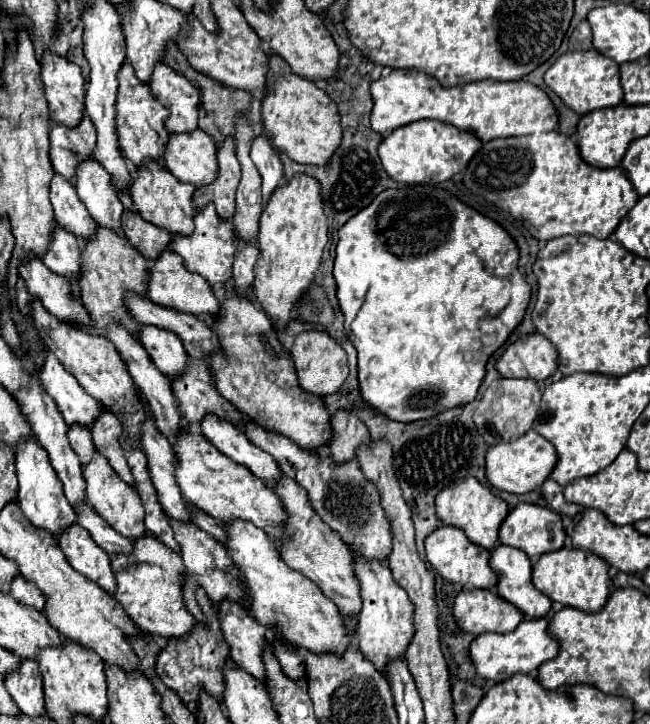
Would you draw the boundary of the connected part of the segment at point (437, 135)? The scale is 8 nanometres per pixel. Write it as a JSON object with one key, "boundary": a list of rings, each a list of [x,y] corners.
{"boundary":[[[420,120],[400,126],[392,134],[388,134],[378,148],[378,154],[386,168],[386,174],[396,182],[440,184],[462,172],[480,148],[482,142],[476,140],[472,132],[458,130],[456,126],[444,124],[440,120]]]}

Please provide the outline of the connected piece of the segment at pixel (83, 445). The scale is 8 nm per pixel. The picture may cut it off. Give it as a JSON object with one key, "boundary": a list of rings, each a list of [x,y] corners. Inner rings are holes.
{"boundary":[[[70,428],[68,430],[68,440],[70,440],[74,452],[78,454],[82,466],[86,466],[92,460],[94,452],[96,452],[96,446],[92,442],[90,432],[86,428]]]}

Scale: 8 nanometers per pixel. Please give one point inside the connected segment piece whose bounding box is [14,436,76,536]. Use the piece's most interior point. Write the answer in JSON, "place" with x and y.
{"place":[40,496]}

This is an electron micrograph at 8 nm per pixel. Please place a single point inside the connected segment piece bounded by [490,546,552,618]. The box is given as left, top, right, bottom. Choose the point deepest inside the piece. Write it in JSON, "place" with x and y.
{"place":[514,568]}

